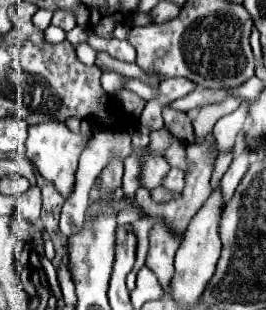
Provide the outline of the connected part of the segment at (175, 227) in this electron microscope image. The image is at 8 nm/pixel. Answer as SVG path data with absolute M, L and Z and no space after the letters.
M209 136L207 142L209 142L209 144L203 144L203 146L201 146L201 144L187 146L187 152L189 152L189 174L185 176L185 194L183 194L181 198L173 198L173 200L169 200L169 202L165 202L165 204L155 204L155 202L149 198L149 190L145 190L145 188L139 188L139 190L137 190L135 200L137 200L137 204L143 208L145 218L131 224L131 226L133 226L133 232L135 232L137 238L139 238L139 244L137 244L137 260L135 260L135 266L133 266L133 270L129 272L129 276L127 276L127 288L129 288L129 290L135 288L135 276L137 276L137 272L139 272L139 270L143 268L143 264L145 264L145 256L147 256L147 250L149 250L149 232L153 230L153 226L159 224L159 222L163 222L163 224L167 224L167 226L171 228L171 232L173 232L179 240L183 240L185 230L187 230L187 226L189 226L187 222L193 218L193 214L197 214L197 210L199 210L199 208L205 204L205 200L209 198L209 194L211 194L209 180L211 180L211 172L213 172L211 158L213 158L213 152L217 152L217 144L213 144L213 136Z

